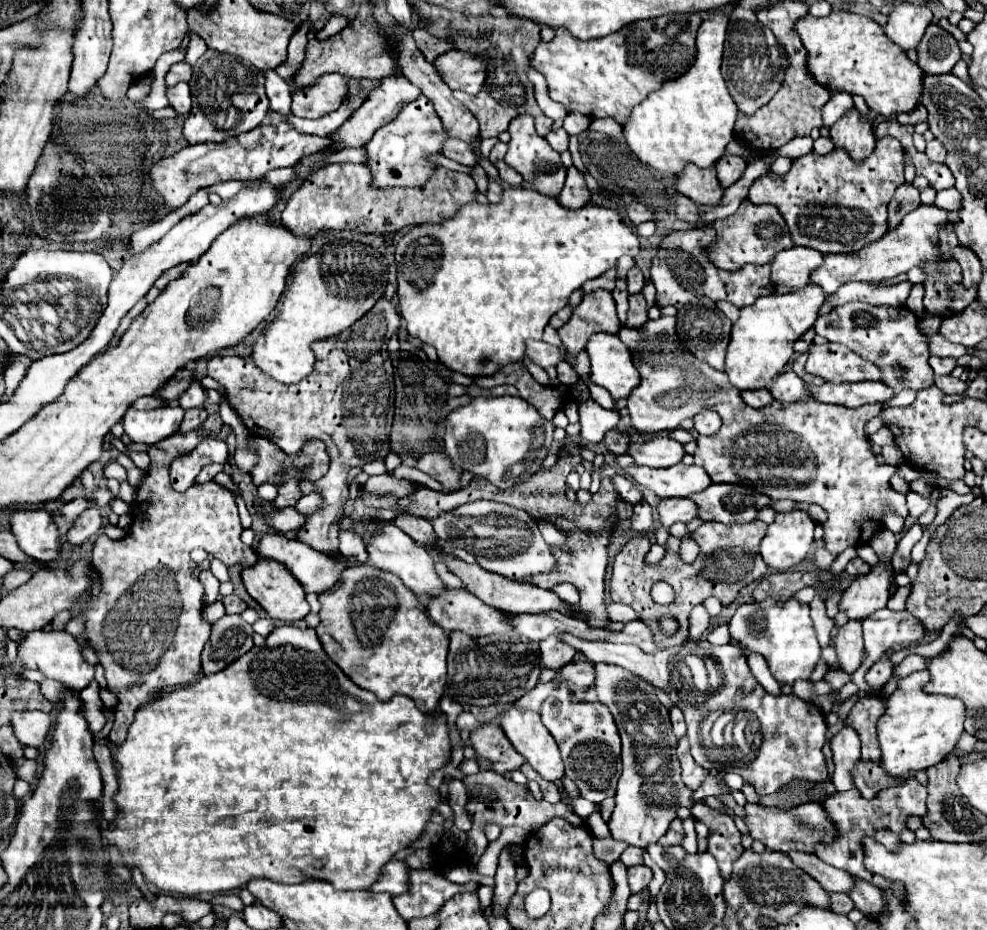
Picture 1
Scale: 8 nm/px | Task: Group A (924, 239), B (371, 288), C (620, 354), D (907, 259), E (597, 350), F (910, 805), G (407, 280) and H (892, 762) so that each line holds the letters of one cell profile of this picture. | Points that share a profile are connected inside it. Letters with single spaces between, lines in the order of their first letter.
A D
B
C E
F
G
H

